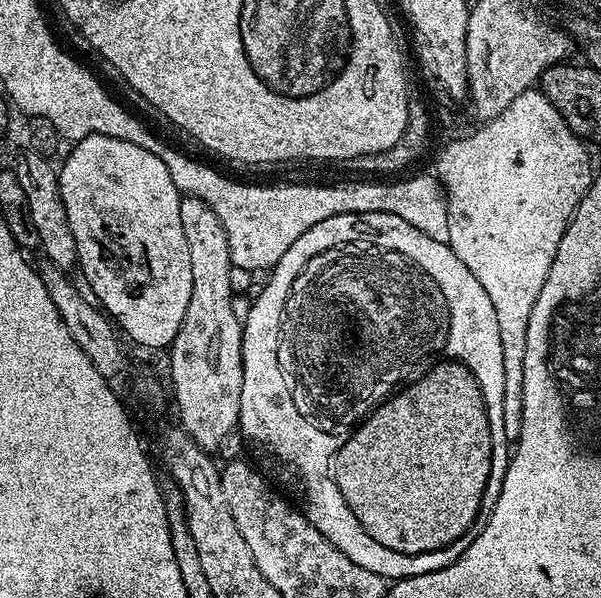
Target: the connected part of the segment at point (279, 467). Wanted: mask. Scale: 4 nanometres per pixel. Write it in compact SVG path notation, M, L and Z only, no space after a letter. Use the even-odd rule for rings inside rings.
M362 212L361 214L330 216L330 220L322 220L320 223L314 224L314 228L302 232L302 236L298 236L298 240L294 240L294 244L290 244L290 248L286 248L282 260L278 260L278 264L272 267L267 278L268 283L261 288L260 295L253 300L252 307L248 310L248 318L246 314L242 322L244 327L242 336L242 408L240 409L238 430L239 433L244 433L245 440L260 453L259 469L295 503L300 513L306 516L306 520L310 520L310 524L314 524L314 528L318 528L318 532L322 532L322 536L326 536L326 540L330 540L330 544L334 544L334 548L338 548L338 552L342 552L342 556L350 556L350 560L354 560L354 564L367 568L369 572L374 572L374 576L382 576L386 580L399 580L410 576L422 576L426 572L445 570L450 563L462 556L462 552L466 552L469 539L467 537L459 538L440 550L422 552L421 554L403 554L394 552L390 548L382 548L382 544L378 544L378 540L374 540L374 536L370 536L366 532L366 528L362 528L362 524L358 524L358 516L354 516L354 512L350 512L346 500L342 500L342 492L338 492L338 484L332 479L330 463L342 441L341 435L332 433L335 430L348 432L359 426L361 421L367 418L385 398L410 383L417 382L427 370L431 370L443 355L440 353L445 350L448 353L445 355L451 361L461 362L474 376L474 380L482 392L482 400L486 404L486 416L492 425L490 480L486 480L486 492L482 492L482 504L480 505L481 515L487 516L500 495L500 481L504 479L504 473L508 467L510 446L504 441L504 429L502 428L502 396L506 385L506 372L502 365L504 345L498 332L498 315L494 312L494 304L490 304L490 296L486 296L486 288L482 288L482 284L476 279L474 272L470 272L470 268L466 268L466 264L462 264L462 260L458 260L458 256L454 256L454 252L448 247L447 242L433 240L430 236L426 236L426 232L418 232L418 228L414 228L414 224L406 224L406 220L401 220L398 216L390 216L390 212ZM351 242L369 242L370 245L377 246L380 250L393 250L396 254L371 254L368 250L328 250L331 246L348 246Z

